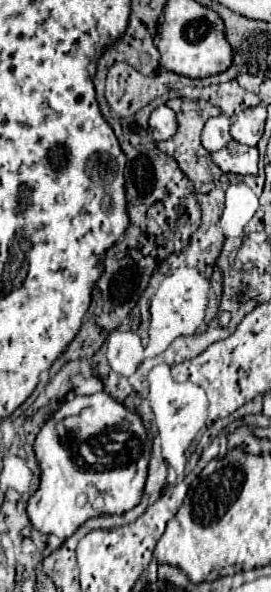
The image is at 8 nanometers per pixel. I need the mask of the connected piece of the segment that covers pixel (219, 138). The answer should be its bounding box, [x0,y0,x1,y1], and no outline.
[202,116,232,152]

